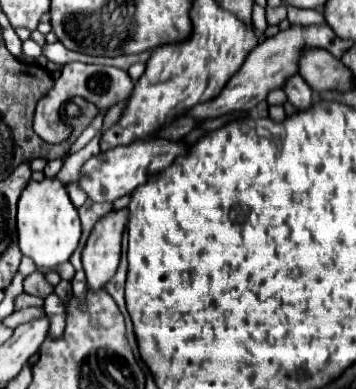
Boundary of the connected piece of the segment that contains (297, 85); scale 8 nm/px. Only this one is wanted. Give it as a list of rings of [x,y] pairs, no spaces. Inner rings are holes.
[[[299,74],[291,76],[291,78],[285,82],[283,90],[285,90],[289,102],[291,102],[295,108],[299,108],[299,110],[309,108],[311,102],[313,102],[313,90],[305,84],[305,80],[303,80]]]

